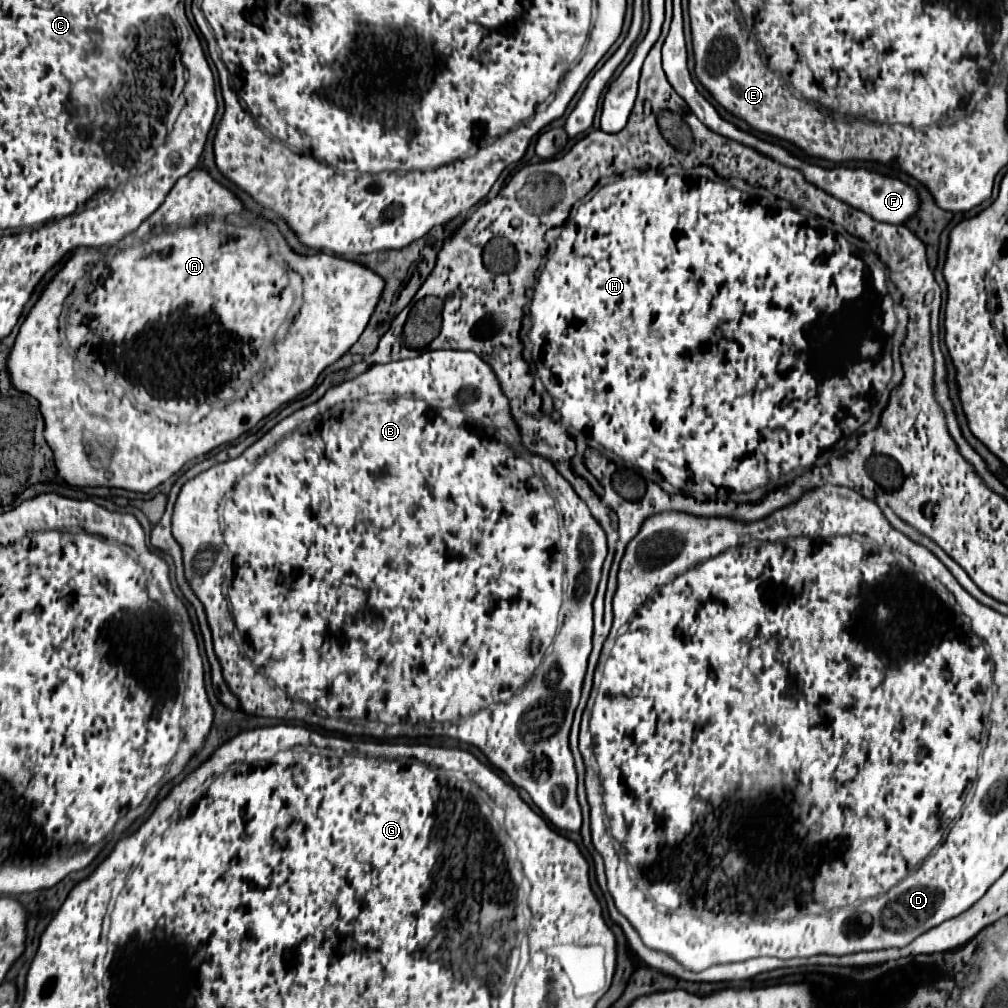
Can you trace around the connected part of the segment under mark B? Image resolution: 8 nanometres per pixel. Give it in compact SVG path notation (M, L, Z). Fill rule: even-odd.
M427 349L427 350L425 350L425 351L424 351L424 352L423 352L423 353L421 353L421 355L419 355L419 357L415 357L415 359L401 359L401 361L391 361L391 363L385 363L385 365L373 365L373 367L371 367L371 369L367 369L367 371L365 371L365 373L361 373L361 375L357 375L357 377L355 377L355 379L349 379L349 381L343 381L343 383L341 383L341 385L335 385L335 387L331 387L331 389L327 389L327 393L325 393L325 395L323 395L323 397L321 397L321 399L319 399L319 401L317 401L317 403L313 403L313 405L307 405L307 407L303 407L303 409L299 409L299 411L295 411L295 413L293 413L293 415L289 415L289 417L285 417L285 419L283 419L283 421L281 421L281 423L277 423L277 425L275 425L275 427L273 427L273 429L271 429L271 431L267 431L267 433L265 433L265 435L263 435L263 437L261 437L261 439L259 439L259 445L267 445L267 449L263 449L263 453L265 453L265 455L263 455L263 457L259 457L259 461L257 461L257 463L255 463L255 469L251 469L251 467L253 467L253 461L255 461L255 457L257 457L257 455L259 455L259 453L255 453L255 443L253 443L253 445L251 445L251 447L247 447L247 449L245 449L245 451L243 451L243 453L241 453L241 455L239 455L239 457L235 457L235 459L229 459L229 461L225 461L225 463L215 463L215 465L213 465L213 467L209 467L209 469L207 469L207 471L201 471L201 473L199 473L199 475L197 475L197 477L193 477L193 479L189 479L189 481L187 481L187 483L185 483L185 485L183 485L183 487L181 487L181 493L179 493L179 497L177 497L177 503L175 503L175 511L173 511L173 537L175 537L175 539L177 539L177 541L179 541L179 545L183 545L183 561L185 561L185 577L187 577L187 581L189 581L189 583L191 583L191 587L193 587L193 591L195 591L195 595L197 595L197 597L199 597L199 599L201 599L201 603L203 603L203 605L205 605L205 611L207 611L207 619L209 619L209 627L211 627L211 633L213 633L213 645L215 645L215 653L217 653L217 657L219 657L219 661L221 661L221 667L223 667L223 677L225 677L225 681L227 681L227 685L229 685L229 687L231 687L231 691L233 691L233 693L235 693L235 695L237 695L237 697L239 697L239 703L241 703L241 709L243 709L243 711L245 711L245 713L253 713L253 715L261 715L261 717L275 717L275 719L301 719L301 721L305 721L305 723L307 723L307 725L321 725L321 727L325 727L325 729L333 729L333 731L341 731L341 733L347 733L347 735L371 735L371 737L385 737L385 735L387 735L387 737L395 737L395 735L411 735L411 737L415 737L415 735L449 735L449 737L455 737L455 739L459 739L459 741L463 741L463 743L471 743L471 745L475 745L475 747L479 747L479 749L481 749L481 751L483 751L483 753L485 753L485 757L487 757L487 759L489 759L489 761L491 761L491 765L495 765L495 767L497 767L497 769L501 769L501 771L503 771L503 773L505 773L505 775L507 775L507 777L509 777L509 779L511 779L511 783L513 783L513 785L517 785L517 787L523 787L523 789L525 789L525 791L527 791L527 793L529 793L529 795L531 795L531 799L533 799L533 803L535 803L535 805L537 805L537 807L539 807L539 809L541 809L541 811L543 811L543 813L545 813L545 817L547 817L547 819L549 819L549 821L551 821L551 823L553 823L553 825L555 825L555 827L557 827L557 829L559 829L559 831L579 831L579 829L581 829L581 807L579 807L579 803L577 803L577 793L575 793L575 787L577 787L577 773L575 773L575 765L573 765L573 755L571 755L571 749L569 749L569 729L571 729L571 723L573 723L573 713L575 713L575 707L577 707L577 703L579 703L579 695L581 695L581 685L583 685L583 677L585 677L585 671L587 671L587 659L589 659L589 653L591 653L591 635L593 635L593 607L591 607L591 603L593 603L593 597L595 597L595 591L597 591L597 583L599 583L599 577L601 577L601 565L603 565L603 561L605 561L605 555L607 555L607 541L605 541L605 531L603 531L603 529L601 529L601 525L599 525L599 523L597 523L597 521L595 521L595 519L593 519L593 515L591 515L591 513L589 513L589 509L587 509L587 505L585 505L585 501L581 501L581 499L579 499L579 495L577 495L577 493L575 493L575 491L573 491L573 487L571 487L571 485L569 485L569 483L567 483L567 481L565 481L565 479L563 479L563 477L561 477L561 475L559 475L559 473L557 473L557 469L555 469L555 467L553 467L553 465L551 465L551 463L549 463L549 461L545 461L545 459L541 459L541 457L533 457L533 455L529 455L529 453L527 453L527 451L525 451L525 449L523 449L523 445L521 445L521 441L519 441L519 429L517 429L517 425L515 425L515 421L513 421L513 417L511 417L511 413L509 413L509 401L507 401L507 397L505 397L505 395L503 395L503 391L501 391L501 387L499 387L499 383L497 383L497 377L495 377L495 373L493 373L493 369L491 369L491 367L489 367L489 365L487 365L487 363L483 363L483 361L481 361L481 359L479 359L479 357L477 357L477 355L475 355L475 353L473 353L473 351L461 351L461 350L451 350L451 349L449 349L449 350L444 350L444 349L442 349L442 350L428 350L428 349ZM493 455L505 455L505 457L499 457L499 461L495 461L495 463L493 463ZM532 465L539 465L539 469L541 469L541 471L543 471L543 477L545 477L545 481L543 481L543 477L539 477L539 475L535 475L535 471L533 471L533 467L531 467L531 466L532 466ZM225 576L227 576L227 577L229 577L229 579L230 579L230 578L231 578L231 585L227 585L227 597L225 597L225 593L223 593L223 582L224 582L224 578L225 578ZM235 625L237 625L237 629L239 629L239 631L241 631L241 633L243 633L243 635L245 635L245 637L247 637L247 641L249 641L249 647L251 647L251 649L253 649L253 659L249 659L249 657L243 657L243 655L241 655L241 651L239 651L239 645L237 645L237 641L235 641ZM521 685L523 685L523 689L521 689L521 691L519 691L519 693L515 693L515 689L517 689L517 687L521 687Z

